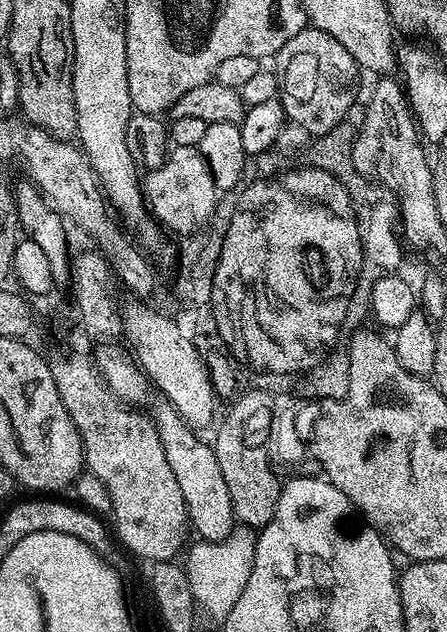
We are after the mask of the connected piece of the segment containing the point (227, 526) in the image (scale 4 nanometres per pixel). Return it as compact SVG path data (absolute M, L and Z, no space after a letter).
M104 343L94 351L97 360L114 359L99 368L105 385L114 393L116 399L121 399L137 409L150 409L152 423L160 434L162 449L166 449L166 461L170 461L170 469L178 480L178 489L182 489L191 530L195 534L197 531L200 539L210 541L225 539L232 532L233 527L237 526L237 522L230 501L230 489L226 489L226 480L222 477L222 468L218 465L215 450L201 444L197 432L188 426L188 422L180 416L178 409L174 409L174 405L170 405L163 397L158 398L143 367L127 350L125 351L112 343Z

